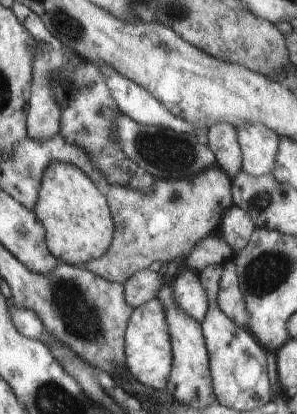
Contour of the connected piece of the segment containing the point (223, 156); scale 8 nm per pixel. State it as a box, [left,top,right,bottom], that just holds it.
[207,124,243,180]

